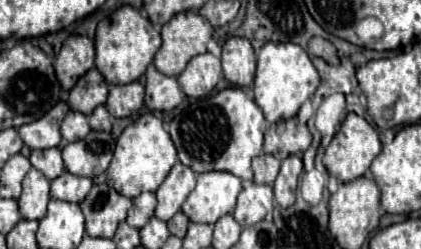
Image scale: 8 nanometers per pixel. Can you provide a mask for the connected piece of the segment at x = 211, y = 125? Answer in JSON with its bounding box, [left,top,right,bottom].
[169,87,265,179]

